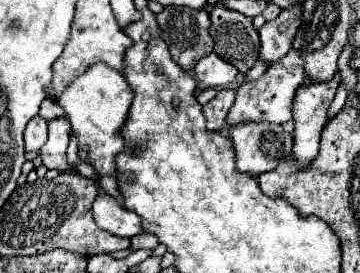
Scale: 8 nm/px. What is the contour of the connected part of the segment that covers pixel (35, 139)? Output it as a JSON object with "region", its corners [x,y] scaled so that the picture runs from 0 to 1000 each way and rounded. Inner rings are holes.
{"region":[[[97,425],[69,469],[69,549],[108,549],[131,520],[131,440]]]}

